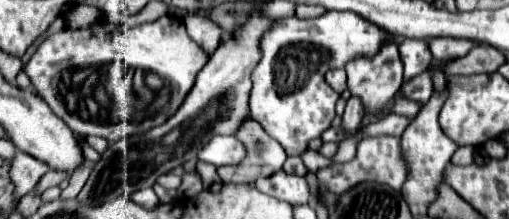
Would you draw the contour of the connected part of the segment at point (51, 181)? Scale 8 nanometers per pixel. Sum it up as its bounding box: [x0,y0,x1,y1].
[34,170,68,194]

